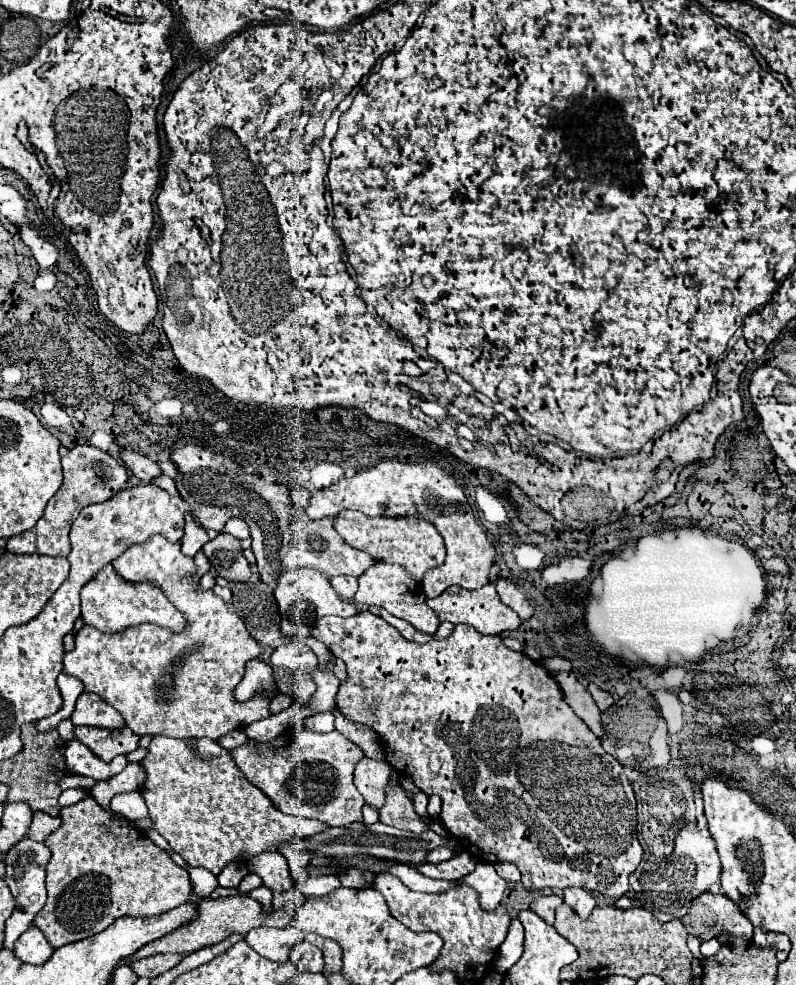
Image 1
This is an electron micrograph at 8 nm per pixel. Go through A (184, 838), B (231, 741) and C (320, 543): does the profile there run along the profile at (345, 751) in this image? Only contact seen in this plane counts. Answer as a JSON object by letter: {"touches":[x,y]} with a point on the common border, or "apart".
{"A":{"touches":[270,798]},"B":{"touches":[239,745]},"C":"apart"}

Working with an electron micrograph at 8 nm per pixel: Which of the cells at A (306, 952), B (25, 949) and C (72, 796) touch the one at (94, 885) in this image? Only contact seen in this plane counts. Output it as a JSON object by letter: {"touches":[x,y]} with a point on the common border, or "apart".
{"A":"apart","B":{"touches":[44,935]},"C":{"touches":[76,802]}}

